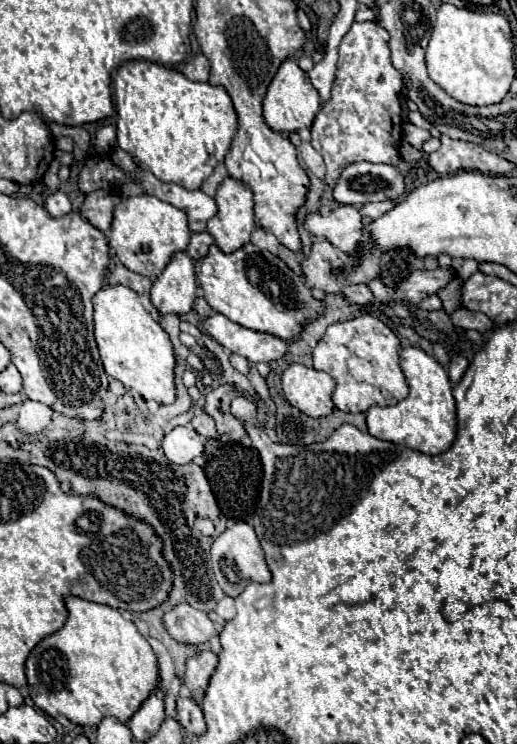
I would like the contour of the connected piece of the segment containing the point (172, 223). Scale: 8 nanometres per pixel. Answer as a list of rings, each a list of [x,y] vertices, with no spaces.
[[[152,195],[126,197],[114,207],[114,219],[110,227],[110,247],[126,269],[142,277],[158,277],[170,257],[176,251],[186,249],[190,239],[186,213],[170,203],[164,203]]]

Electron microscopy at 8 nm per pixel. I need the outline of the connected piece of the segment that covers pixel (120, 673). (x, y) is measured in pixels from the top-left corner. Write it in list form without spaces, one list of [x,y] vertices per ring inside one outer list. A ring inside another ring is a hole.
[[[74,595],[64,597],[64,605],[68,611],[64,627],[42,639],[26,659],[30,699],[46,715],[66,715],[72,723],[78,725],[96,727],[108,715],[126,723],[158,683],[158,665],[152,647],[148,645],[146,637],[136,629],[136,625],[114,607],[92,603]]]

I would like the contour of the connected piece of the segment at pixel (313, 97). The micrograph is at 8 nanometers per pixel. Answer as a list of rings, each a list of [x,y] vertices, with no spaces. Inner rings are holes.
[[[286,59],[276,77],[272,79],[268,93],[264,97],[264,121],[272,131],[290,135],[300,129],[308,129],[320,109],[320,97],[318,91],[312,87],[308,73],[304,73],[294,59]]]

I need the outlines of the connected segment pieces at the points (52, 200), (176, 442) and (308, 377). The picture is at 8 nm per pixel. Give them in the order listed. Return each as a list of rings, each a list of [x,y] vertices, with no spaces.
[[[56,191],[56,193],[46,197],[46,209],[52,217],[62,217],[62,215],[68,215],[72,211],[72,205],[70,205],[70,199],[66,197],[66,193]]]
[[[192,425],[174,427],[162,441],[162,449],[166,459],[176,465],[186,465],[202,455],[204,451],[204,437],[194,431]]]
[[[290,365],[282,373],[282,387],[288,403],[312,419],[326,417],[334,411],[334,379],[328,373],[304,365]]]

